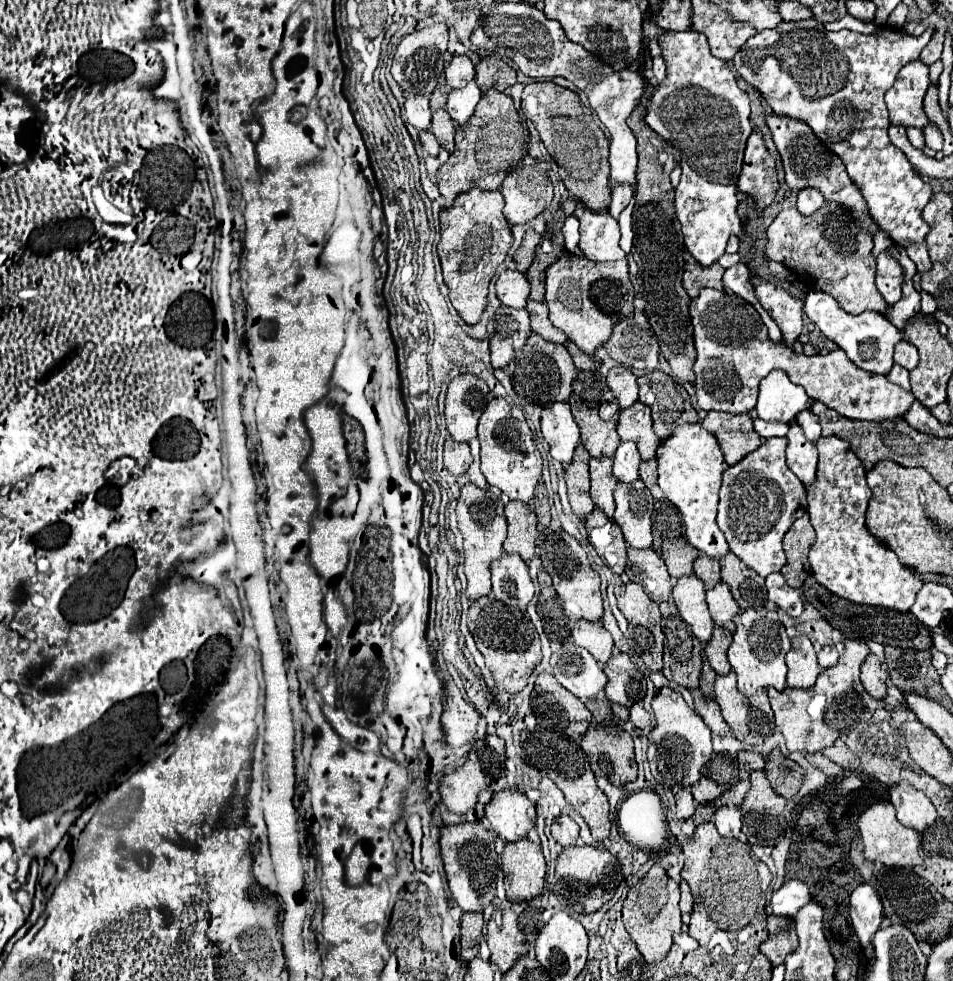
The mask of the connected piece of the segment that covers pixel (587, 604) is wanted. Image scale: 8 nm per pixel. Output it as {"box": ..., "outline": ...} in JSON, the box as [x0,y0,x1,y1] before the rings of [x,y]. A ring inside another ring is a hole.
{"box":[537,526,603,622],"outline":[[[549,526],[545,530],[539,532],[539,540],[537,540],[537,550],[539,556],[543,560],[543,568],[545,572],[551,574],[553,578],[553,586],[563,602],[563,610],[569,618],[579,620],[591,620],[597,622],[603,616],[603,600],[601,600],[601,590],[599,590],[599,574],[591,568],[585,550],[579,546],[579,542],[567,534],[563,528],[559,530],[551,530]]]}

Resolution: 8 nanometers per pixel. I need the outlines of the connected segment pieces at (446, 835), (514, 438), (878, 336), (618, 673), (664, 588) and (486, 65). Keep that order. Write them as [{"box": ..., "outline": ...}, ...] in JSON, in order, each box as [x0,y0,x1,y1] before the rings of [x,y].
[{"box":[441,822,503,912],"outline":[[[459,822],[441,828],[441,858],[445,864],[445,874],[449,880],[449,890],[463,912],[481,912],[495,898],[497,880],[503,876],[499,854],[495,852],[495,836],[481,822]]]},{"box":[477,398,543,502],"outline":[[[495,398],[483,410],[477,432],[481,442],[481,472],[485,474],[489,486],[505,492],[509,500],[531,502],[541,480],[543,460],[523,412],[517,406],[507,404],[507,400]]]},{"box":[804,290,903,374],"outline":[[[819,290],[807,292],[804,310],[807,318],[813,324],[817,324],[819,330],[831,342],[835,342],[857,368],[873,372],[873,374],[887,374],[891,370],[893,346],[903,340],[903,334],[883,314],[877,314],[877,312],[861,312],[857,316],[847,314],[839,304],[835,304],[835,298],[831,298],[829,294],[819,292]]]},{"box":[605,652,645,708],"outline":[[[623,652],[613,654],[605,662],[605,674],[609,678],[605,694],[611,702],[629,708],[645,696],[645,676]]]},{"box":[627,548,671,602],"outline":[[[627,548],[627,576],[641,584],[651,600],[667,602],[671,596],[671,582],[669,572],[663,558],[653,548]]]},{"box":[475,54,517,92],"outline":[[[497,54],[481,58],[481,62],[475,66],[475,72],[475,82],[479,84],[481,92],[487,92],[489,88],[497,88],[499,92],[503,92],[517,80],[515,70],[507,66],[507,62],[503,62]]]}]

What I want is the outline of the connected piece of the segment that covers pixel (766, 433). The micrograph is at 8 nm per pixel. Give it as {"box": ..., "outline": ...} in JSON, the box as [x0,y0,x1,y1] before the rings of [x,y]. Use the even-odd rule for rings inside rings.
{"box":[755,418,787,438],"outline":[[[755,418],[755,432],[761,436],[761,438],[771,438],[771,436],[785,436],[785,430],[787,430],[787,424],[785,422],[779,422],[779,420],[761,420],[761,418]]]}

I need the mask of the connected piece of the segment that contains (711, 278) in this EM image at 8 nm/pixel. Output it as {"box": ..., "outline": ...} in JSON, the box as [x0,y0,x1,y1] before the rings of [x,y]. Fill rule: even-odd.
{"box":[683,252,723,298],"outline":[[[689,252],[685,256],[685,274],[683,274],[683,286],[687,290],[687,294],[691,298],[695,298],[699,294],[701,288],[717,288],[721,290],[721,276],[723,276],[723,268],[719,262],[711,264],[711,266],[701,266]]]}

